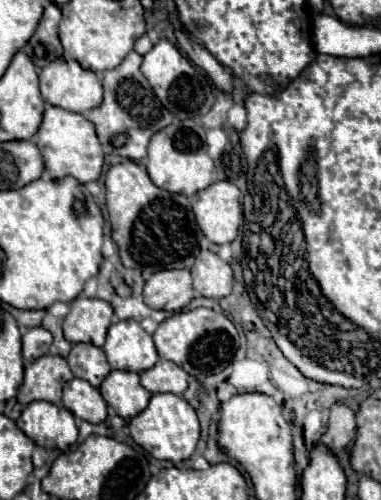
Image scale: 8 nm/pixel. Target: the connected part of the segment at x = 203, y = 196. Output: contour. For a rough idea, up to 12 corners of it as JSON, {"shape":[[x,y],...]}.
{"shape":[[217,181],[195,195],[197,225],[231,243],[243,223],[239,189]]}

